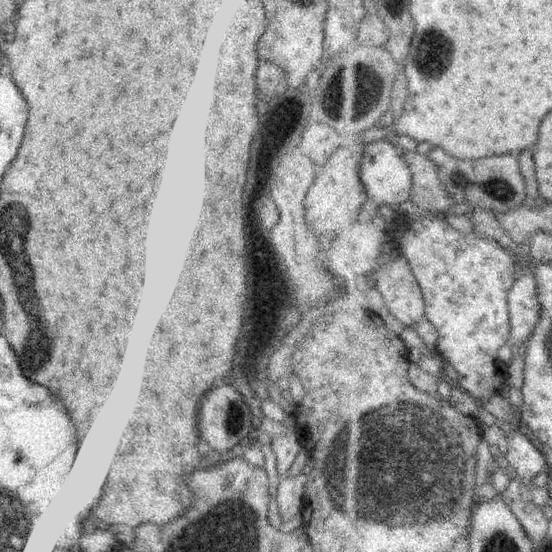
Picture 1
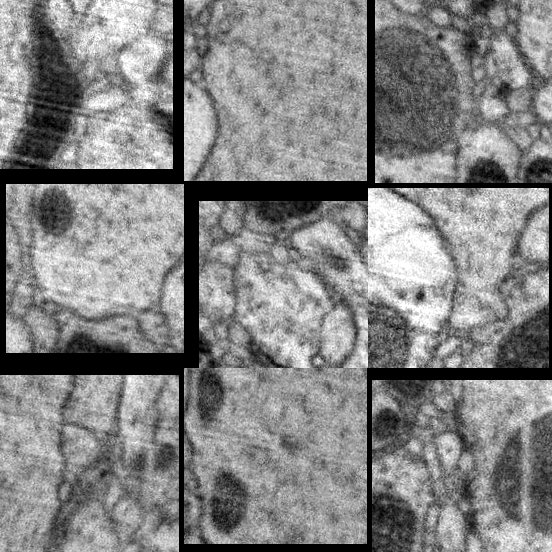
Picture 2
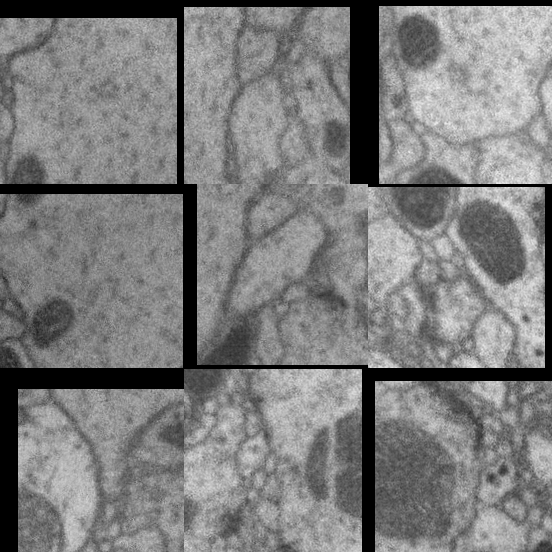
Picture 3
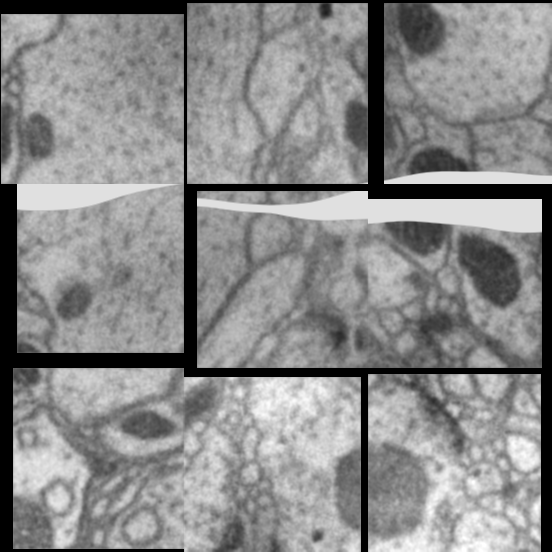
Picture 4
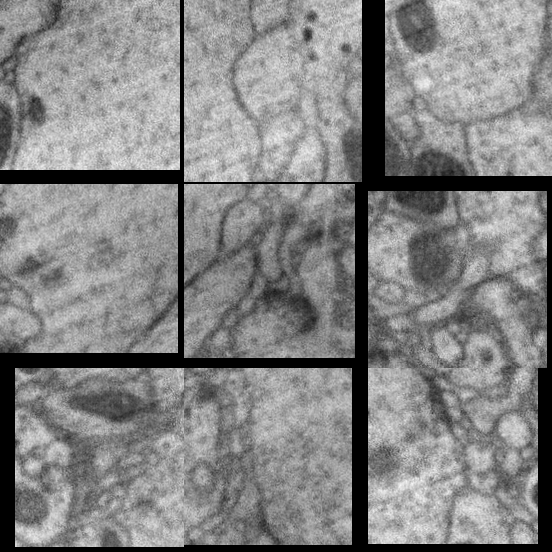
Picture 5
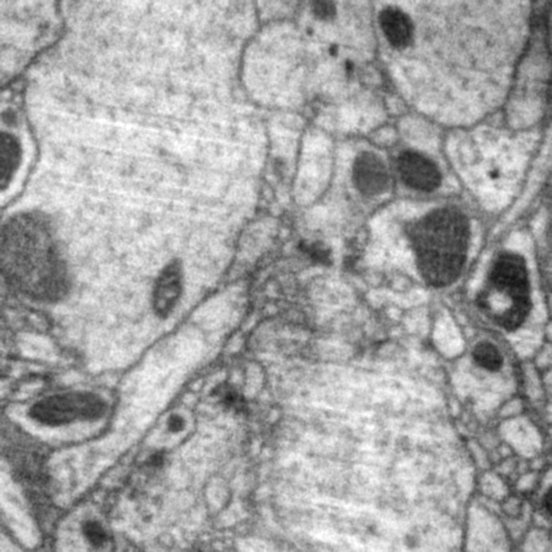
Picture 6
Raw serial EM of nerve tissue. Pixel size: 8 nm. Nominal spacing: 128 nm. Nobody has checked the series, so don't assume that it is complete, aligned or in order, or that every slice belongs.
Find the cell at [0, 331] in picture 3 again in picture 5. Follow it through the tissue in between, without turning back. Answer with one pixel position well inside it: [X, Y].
[10, 321]

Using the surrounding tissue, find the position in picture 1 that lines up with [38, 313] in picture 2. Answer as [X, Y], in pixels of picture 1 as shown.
[409, 148]

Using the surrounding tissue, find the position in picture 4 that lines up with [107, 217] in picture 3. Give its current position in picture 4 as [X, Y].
[125, 203]

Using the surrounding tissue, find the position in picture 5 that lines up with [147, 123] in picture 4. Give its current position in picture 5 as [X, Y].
[143, 107]

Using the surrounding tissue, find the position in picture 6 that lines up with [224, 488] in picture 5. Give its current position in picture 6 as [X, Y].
[241, 495]

